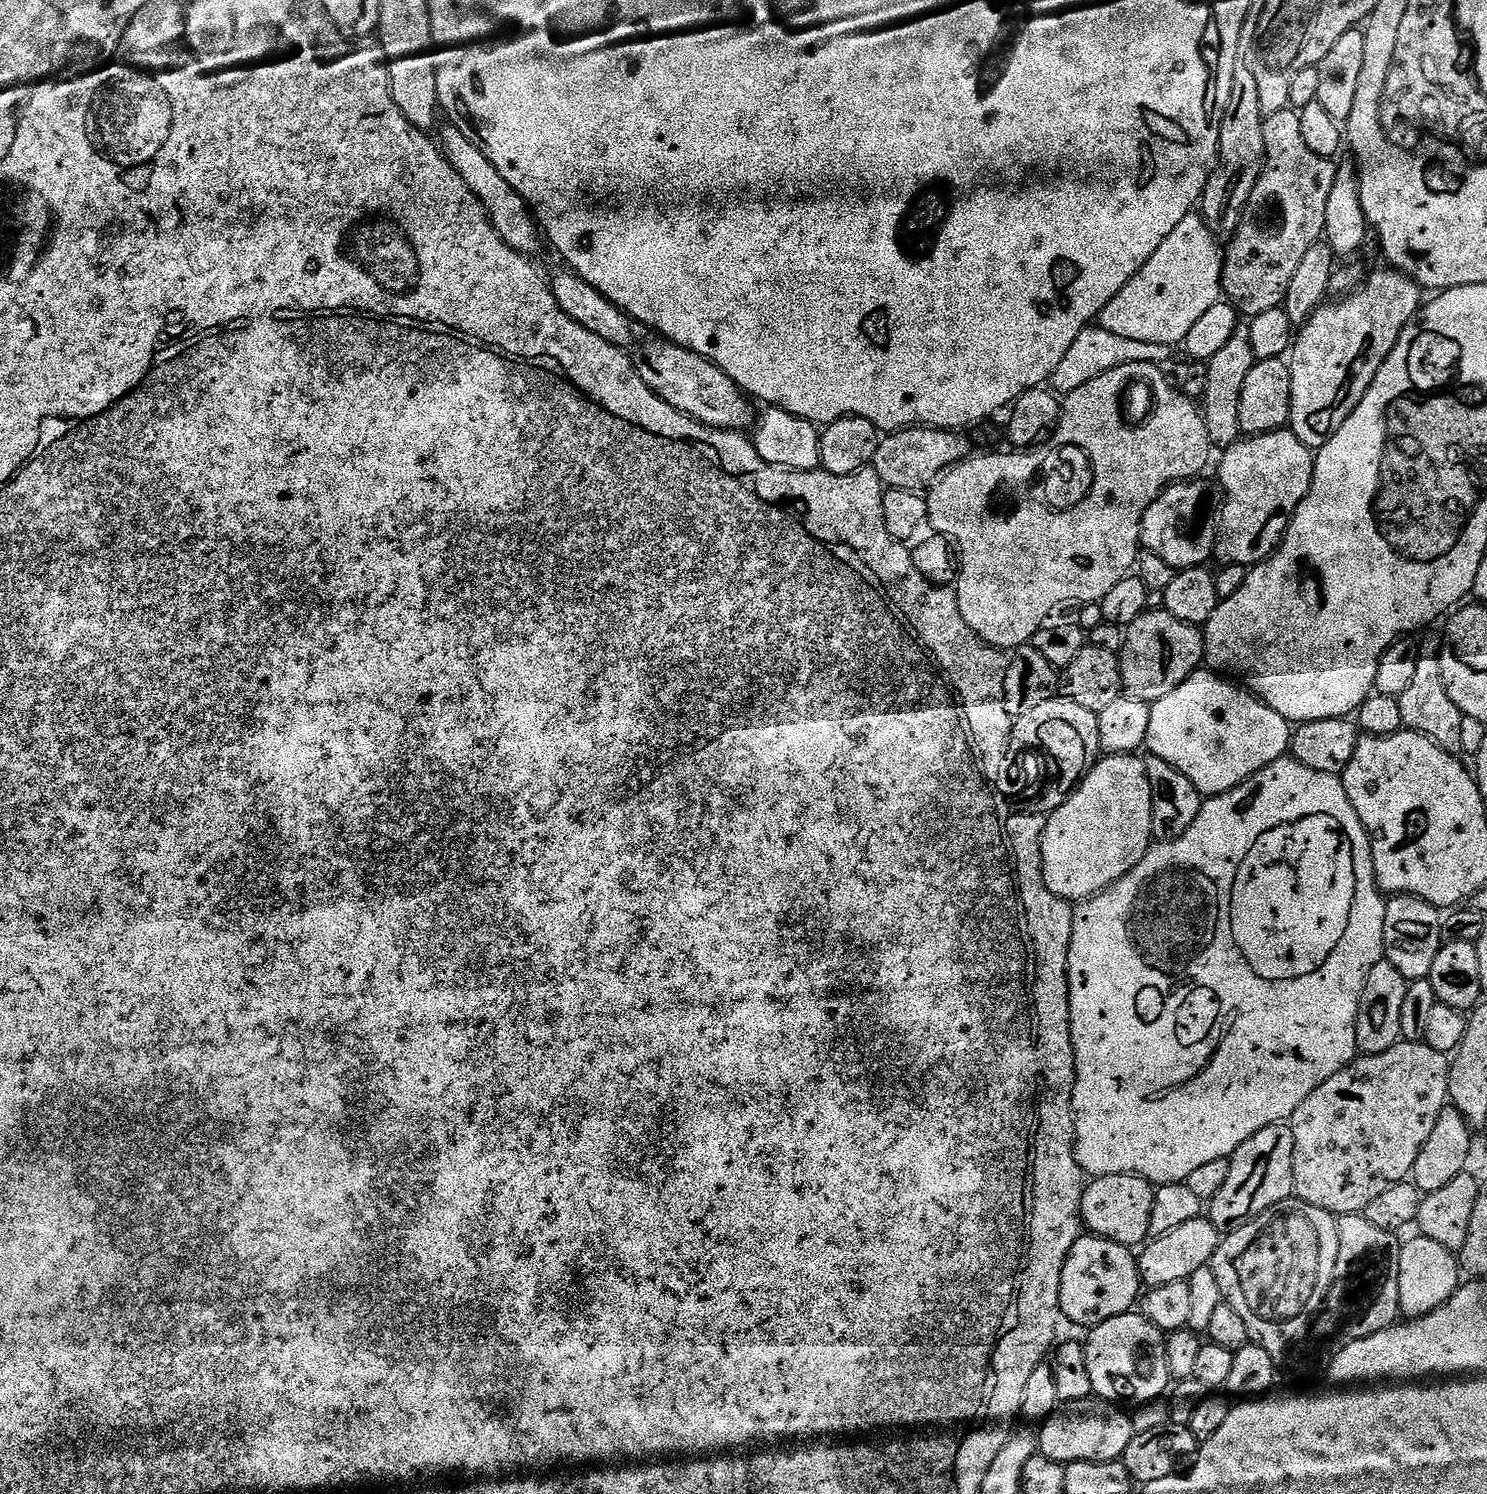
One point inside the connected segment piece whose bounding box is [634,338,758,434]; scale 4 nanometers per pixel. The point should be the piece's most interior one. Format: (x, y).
(699, 388)

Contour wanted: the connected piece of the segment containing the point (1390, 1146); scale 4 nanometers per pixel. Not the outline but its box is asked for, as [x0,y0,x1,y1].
[1290,1042,1449,1218]

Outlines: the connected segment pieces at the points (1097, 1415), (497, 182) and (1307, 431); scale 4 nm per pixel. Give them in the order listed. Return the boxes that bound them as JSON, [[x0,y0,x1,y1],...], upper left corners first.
[[1039,1398,1134,1466],[438,123,542,254],[1290,270,1422,450]]

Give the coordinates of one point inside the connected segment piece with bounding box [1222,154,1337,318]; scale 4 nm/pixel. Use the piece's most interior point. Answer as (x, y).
(1262, 256)

